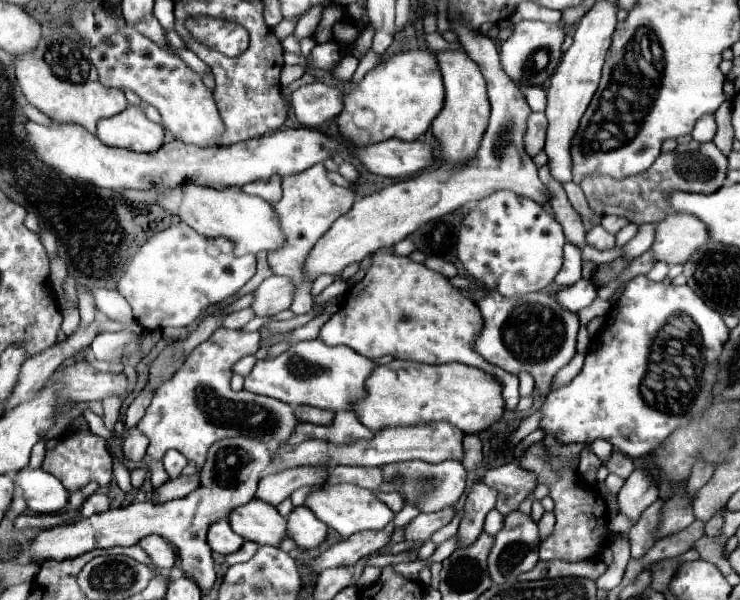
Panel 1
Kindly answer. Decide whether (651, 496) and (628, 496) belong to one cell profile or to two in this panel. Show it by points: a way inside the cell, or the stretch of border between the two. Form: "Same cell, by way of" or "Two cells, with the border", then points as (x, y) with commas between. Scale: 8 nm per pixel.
Same cell, by way of (628, 501)

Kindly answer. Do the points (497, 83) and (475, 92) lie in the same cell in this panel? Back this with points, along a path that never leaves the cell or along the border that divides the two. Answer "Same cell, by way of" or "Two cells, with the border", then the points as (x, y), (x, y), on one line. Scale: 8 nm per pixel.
Two cells, with the border (442, 165), (460, 167), (476, 157), (491, 114), (491, 104), (487, 95), (487, 84), (484, 80), (484, 75), (478, 64), (463, 49)

